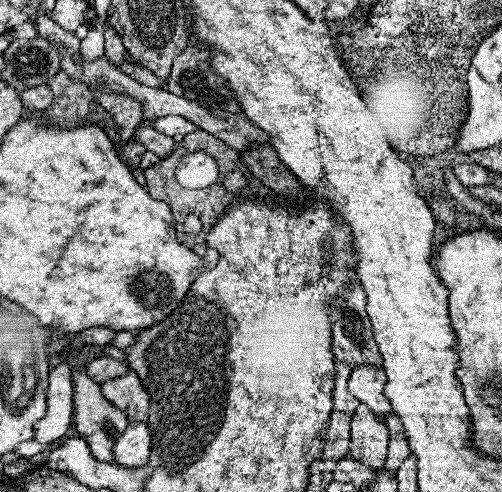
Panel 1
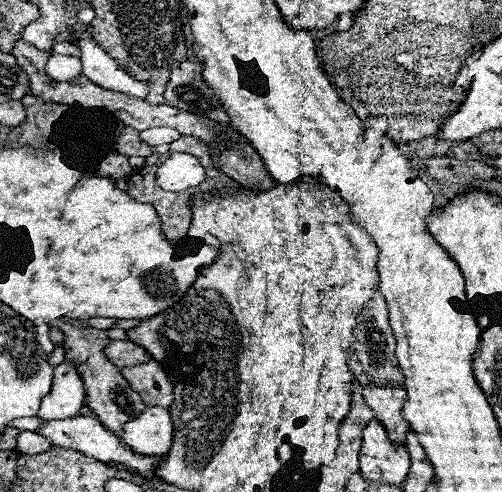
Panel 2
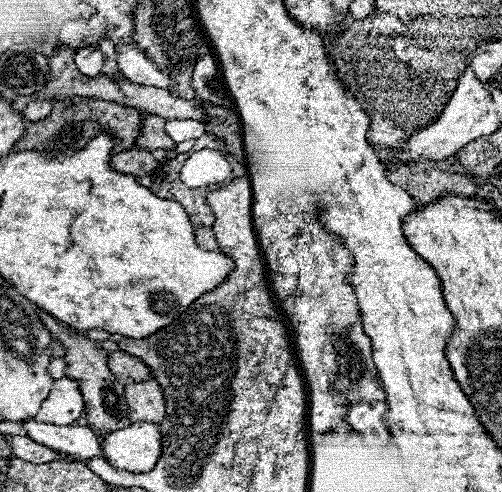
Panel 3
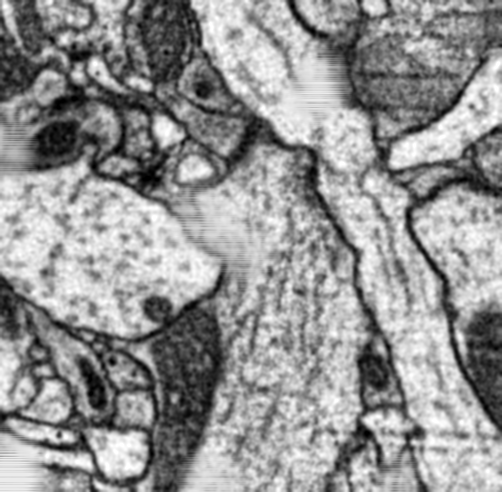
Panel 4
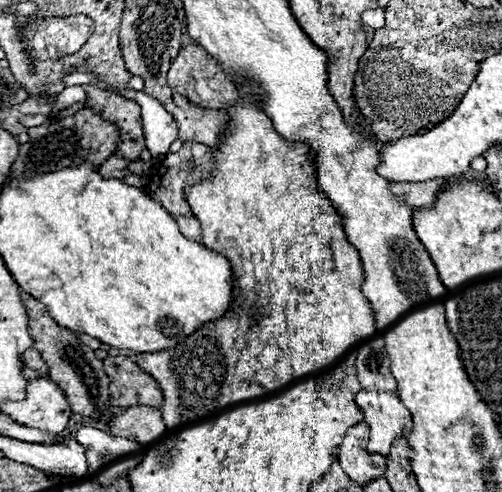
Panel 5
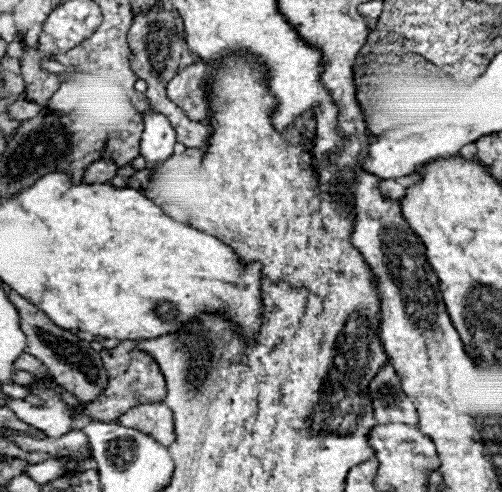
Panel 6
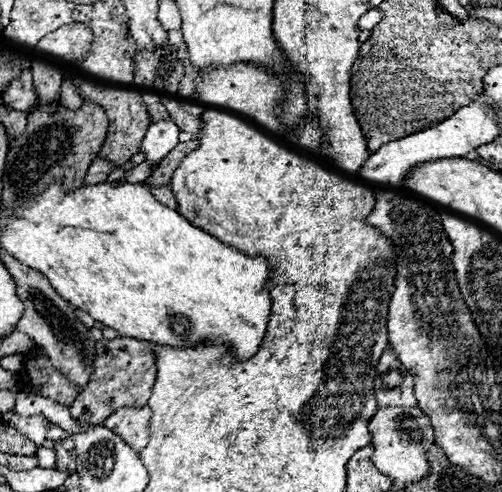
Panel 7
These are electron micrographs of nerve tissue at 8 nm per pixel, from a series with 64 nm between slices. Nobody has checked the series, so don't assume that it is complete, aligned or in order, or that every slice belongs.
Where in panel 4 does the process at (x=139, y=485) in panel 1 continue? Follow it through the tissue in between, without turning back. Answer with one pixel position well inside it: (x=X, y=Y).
(x=45, y=434)

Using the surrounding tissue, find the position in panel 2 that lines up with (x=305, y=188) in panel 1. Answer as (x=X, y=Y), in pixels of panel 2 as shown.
(x=310, y=189)

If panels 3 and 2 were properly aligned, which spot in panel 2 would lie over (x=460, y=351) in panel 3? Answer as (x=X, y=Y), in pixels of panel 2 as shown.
(x=481, y=354)

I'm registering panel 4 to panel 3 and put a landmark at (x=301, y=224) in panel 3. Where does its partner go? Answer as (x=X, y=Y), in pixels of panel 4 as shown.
(x=313, y=222)

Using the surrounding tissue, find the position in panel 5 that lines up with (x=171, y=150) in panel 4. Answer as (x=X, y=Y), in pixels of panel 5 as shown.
(x=168, y=145)

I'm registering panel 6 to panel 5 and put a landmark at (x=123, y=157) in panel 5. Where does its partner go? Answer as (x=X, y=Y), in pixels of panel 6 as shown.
(x=118, y=157)

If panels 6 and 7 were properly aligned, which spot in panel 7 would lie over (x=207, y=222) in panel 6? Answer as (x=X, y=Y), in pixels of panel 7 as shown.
(x=209, y=214)

